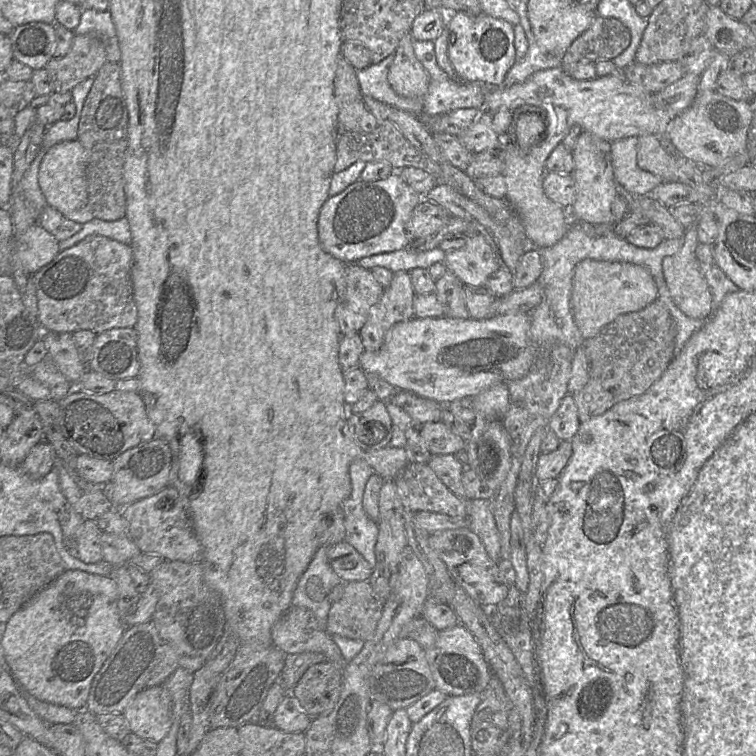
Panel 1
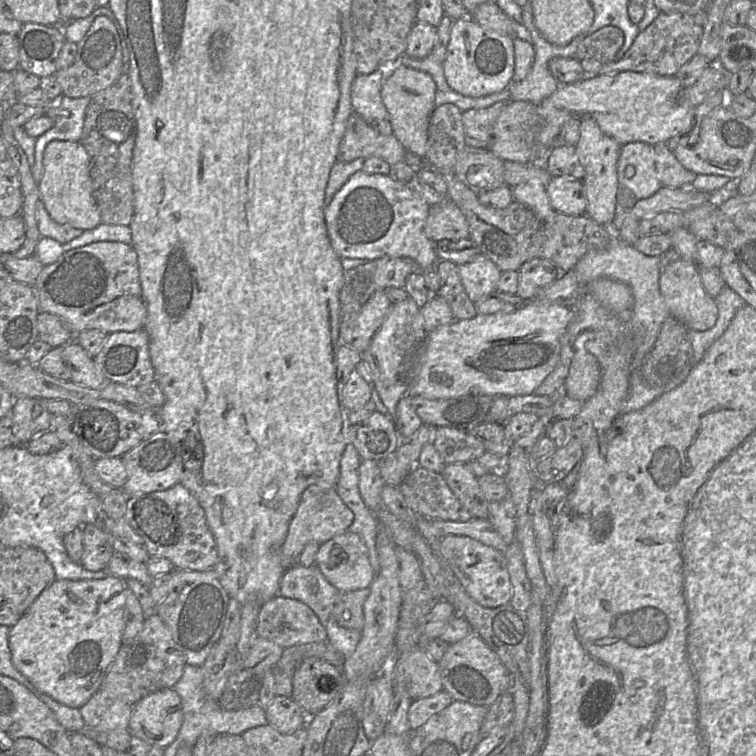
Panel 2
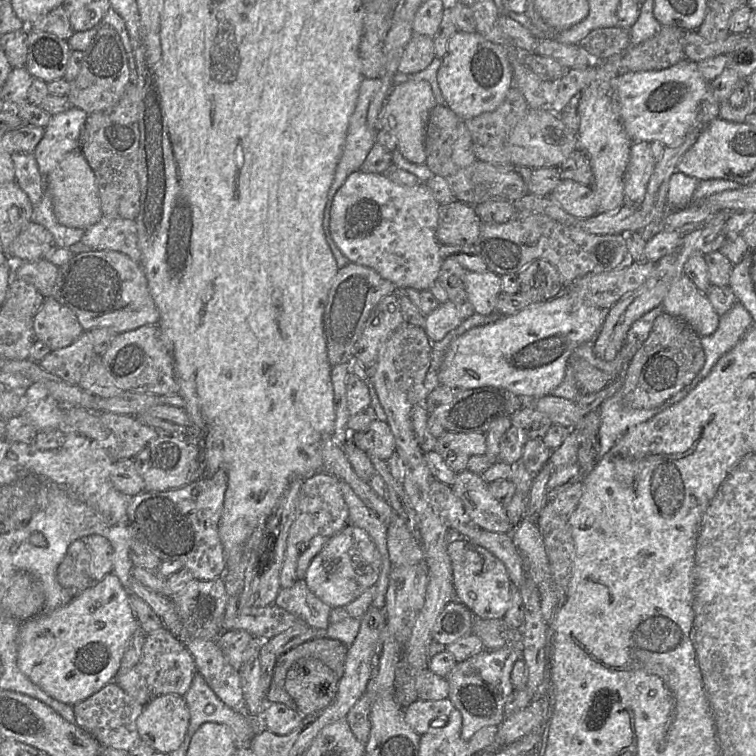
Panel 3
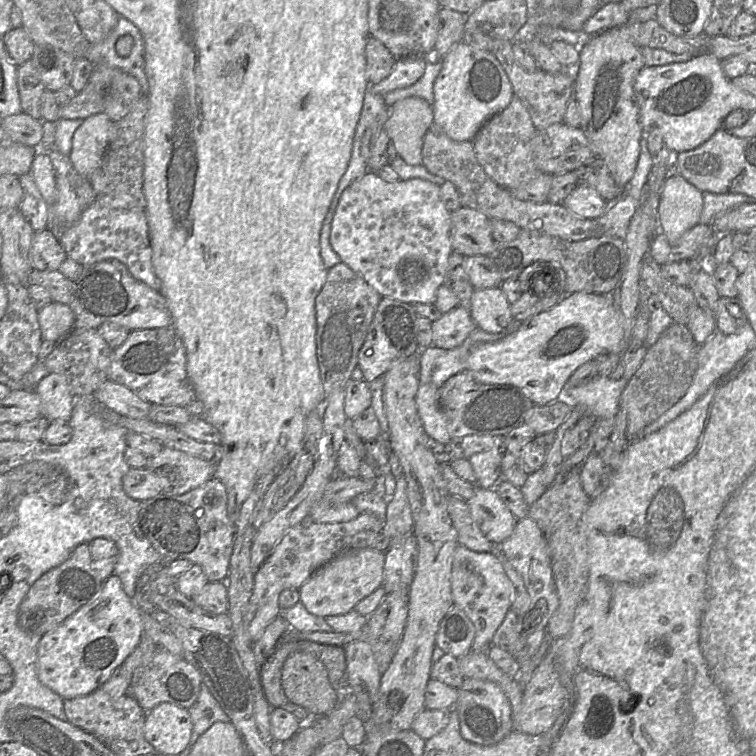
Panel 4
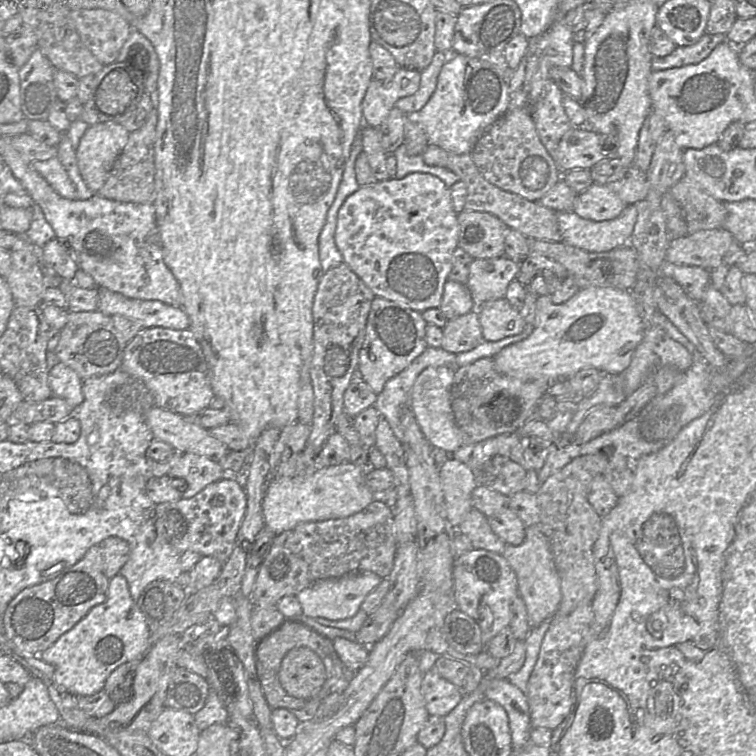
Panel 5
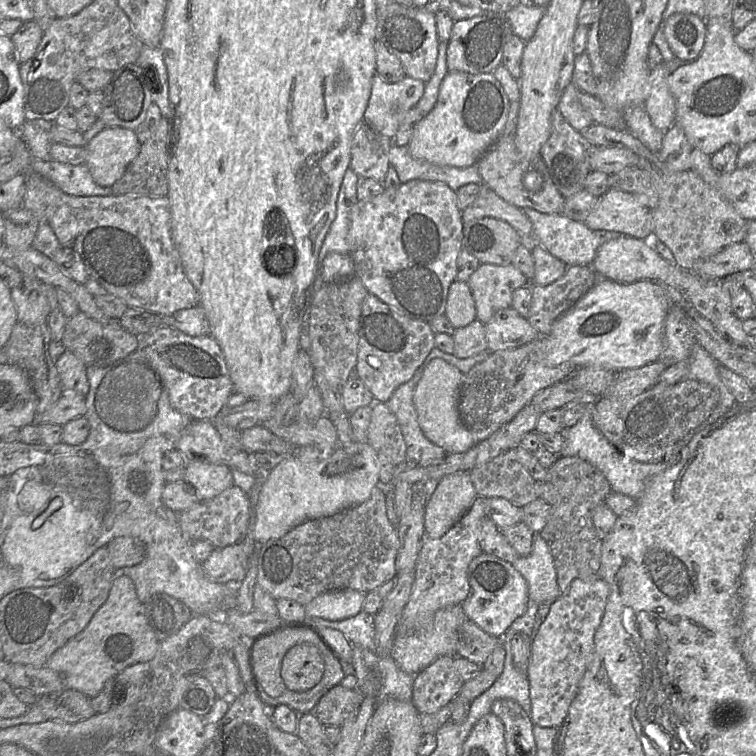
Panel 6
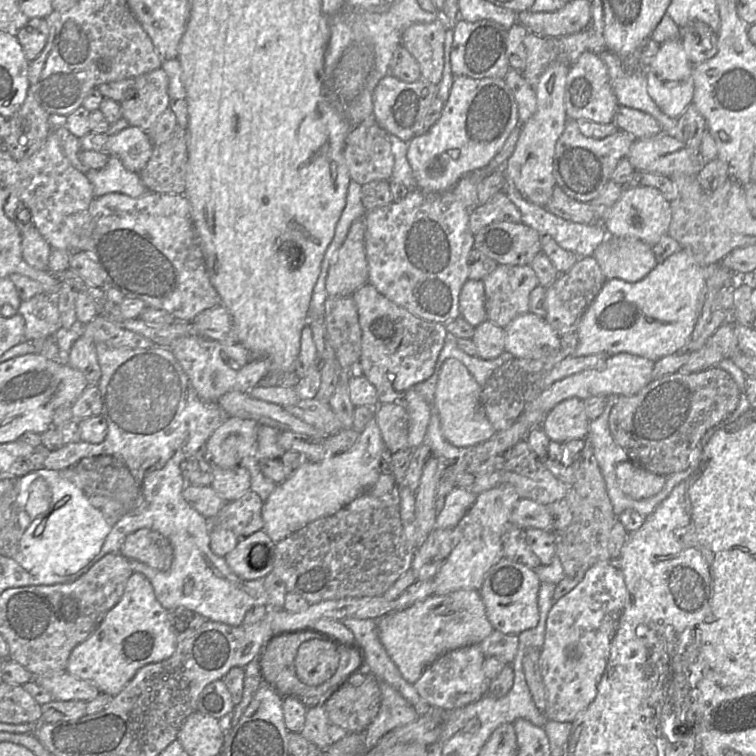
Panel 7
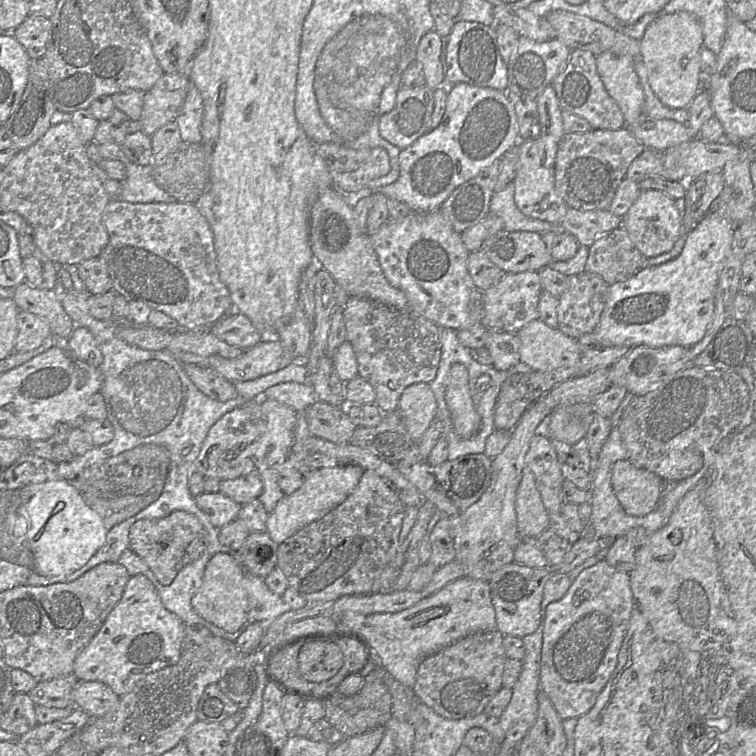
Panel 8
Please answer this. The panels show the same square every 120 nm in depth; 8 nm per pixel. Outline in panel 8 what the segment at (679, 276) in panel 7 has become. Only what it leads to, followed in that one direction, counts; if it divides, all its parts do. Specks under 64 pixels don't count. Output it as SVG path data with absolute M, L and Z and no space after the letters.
M709 211L691 231L681 254L663 264L641 269L629 279L609 286L609 295L595 331L604 345L633 348L644 345L652 348L668 346L692 347L705 336L712 323L715 294L720 272L732 247L736 226L723 216Z

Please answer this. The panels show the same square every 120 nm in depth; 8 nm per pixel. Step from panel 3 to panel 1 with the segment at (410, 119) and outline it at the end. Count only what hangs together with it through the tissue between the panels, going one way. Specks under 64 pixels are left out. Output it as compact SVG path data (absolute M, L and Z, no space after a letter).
M410 32L400 39L387 80L398 96L422 99L428 90L429 76L414 55L413 41Z

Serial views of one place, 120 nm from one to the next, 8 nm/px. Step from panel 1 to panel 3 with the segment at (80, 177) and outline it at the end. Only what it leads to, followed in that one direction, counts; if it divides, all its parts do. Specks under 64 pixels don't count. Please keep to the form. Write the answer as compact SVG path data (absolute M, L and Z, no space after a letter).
M81 149L68 153L45 177L45 190L52 198L53 211L59 223L71 228L87 229L103 216L95 174Z

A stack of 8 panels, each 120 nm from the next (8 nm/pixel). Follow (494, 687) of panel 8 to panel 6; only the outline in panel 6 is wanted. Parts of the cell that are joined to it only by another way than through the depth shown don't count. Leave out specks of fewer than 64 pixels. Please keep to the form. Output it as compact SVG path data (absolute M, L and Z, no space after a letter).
M455 655L442 656L415 675L412 703L420 714L439 711L455 699L465 682L454 667Z

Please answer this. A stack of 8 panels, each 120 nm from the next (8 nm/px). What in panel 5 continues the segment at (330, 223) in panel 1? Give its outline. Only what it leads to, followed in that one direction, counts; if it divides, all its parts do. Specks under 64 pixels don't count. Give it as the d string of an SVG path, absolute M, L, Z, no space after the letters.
M415 172L402 179L391 178L361 186L349 195L338 211L335 243L344 262L375 296L422 313L440 307L444 284L452 269L453 253L459 242L457 217L449 187L432 174Z

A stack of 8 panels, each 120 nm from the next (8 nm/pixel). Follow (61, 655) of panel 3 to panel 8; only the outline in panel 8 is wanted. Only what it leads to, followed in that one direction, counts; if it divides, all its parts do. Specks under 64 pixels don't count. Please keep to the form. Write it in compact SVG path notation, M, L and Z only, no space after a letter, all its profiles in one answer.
M133 575L100 630L75 658L73 675L78 681L102 682L122 697L150 673L178 662L184 625L177 615L164 607L157 589L146 576Z

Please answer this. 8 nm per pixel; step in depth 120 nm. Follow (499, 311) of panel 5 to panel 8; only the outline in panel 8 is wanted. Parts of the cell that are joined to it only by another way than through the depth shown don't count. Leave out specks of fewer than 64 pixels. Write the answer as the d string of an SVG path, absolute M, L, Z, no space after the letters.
M539 318L516 333L520 340L520 361L535 371L549 371L574 364L580 356L577 340L551 328Z

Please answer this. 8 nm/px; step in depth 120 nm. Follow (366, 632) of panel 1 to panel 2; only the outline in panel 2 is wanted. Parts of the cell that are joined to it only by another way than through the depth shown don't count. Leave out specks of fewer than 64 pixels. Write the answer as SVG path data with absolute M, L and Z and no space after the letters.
M369 588L339 592L332 609L332 617L344 628L362 631L365 623L363 605L369 593Z

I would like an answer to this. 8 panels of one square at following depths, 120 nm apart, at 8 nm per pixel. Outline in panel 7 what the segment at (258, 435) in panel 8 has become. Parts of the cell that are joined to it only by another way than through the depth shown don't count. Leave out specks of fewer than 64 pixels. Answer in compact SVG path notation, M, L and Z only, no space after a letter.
M228 416L205 442L205 466L234 468L245 456L254 455L258 427L255 420Z

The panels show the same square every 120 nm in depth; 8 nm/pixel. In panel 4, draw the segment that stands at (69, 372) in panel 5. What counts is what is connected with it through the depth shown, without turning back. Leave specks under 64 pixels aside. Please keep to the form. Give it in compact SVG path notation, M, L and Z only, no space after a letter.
M51 372L33 390L41 399L41 417L50 422L56 419L69 421L76 396L64 375Z

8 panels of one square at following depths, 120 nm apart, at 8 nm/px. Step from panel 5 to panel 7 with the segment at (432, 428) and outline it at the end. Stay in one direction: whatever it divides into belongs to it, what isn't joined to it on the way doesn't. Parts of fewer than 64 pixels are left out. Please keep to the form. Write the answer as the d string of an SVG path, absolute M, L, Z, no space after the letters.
M456 358L445 360L439 372L434 405L440 416L444 439L455 447L470 447L489 440L497 431L489 422L481 403L481 387L466 366Z

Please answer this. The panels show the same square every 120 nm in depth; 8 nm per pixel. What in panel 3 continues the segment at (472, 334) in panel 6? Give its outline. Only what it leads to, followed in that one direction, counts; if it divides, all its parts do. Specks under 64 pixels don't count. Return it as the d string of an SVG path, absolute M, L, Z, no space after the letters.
M448 300L426 315L424 330L431 343L439 342L449 332L458 328L463 320L455 304Z

